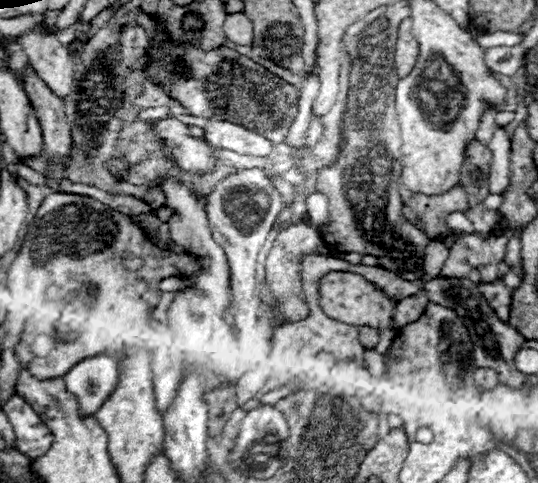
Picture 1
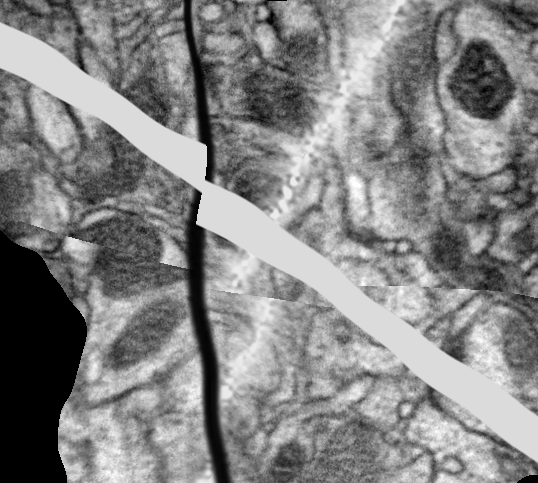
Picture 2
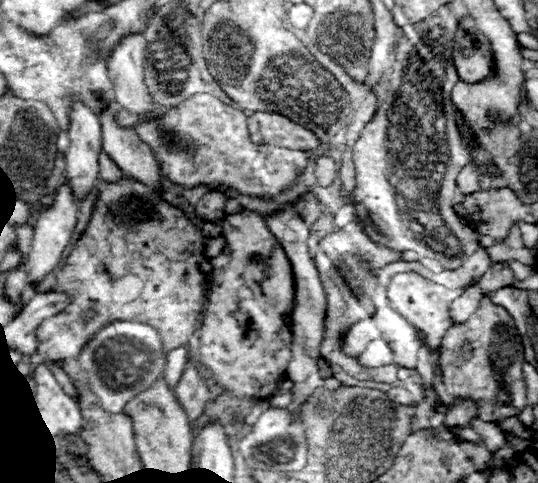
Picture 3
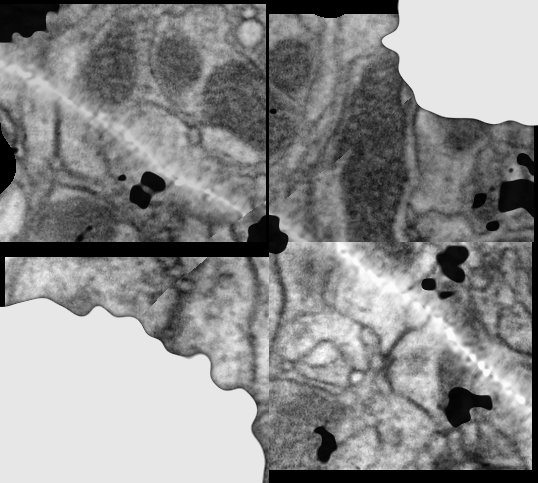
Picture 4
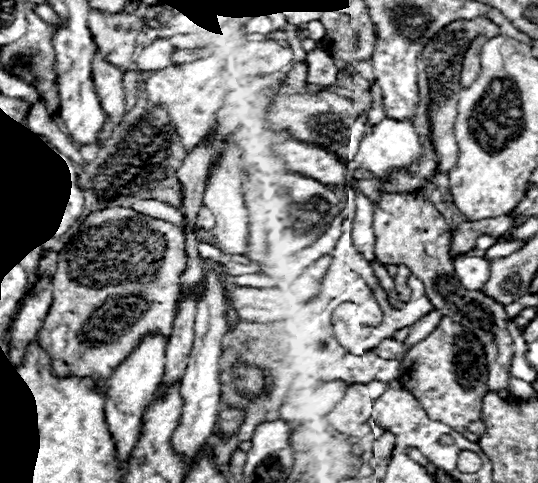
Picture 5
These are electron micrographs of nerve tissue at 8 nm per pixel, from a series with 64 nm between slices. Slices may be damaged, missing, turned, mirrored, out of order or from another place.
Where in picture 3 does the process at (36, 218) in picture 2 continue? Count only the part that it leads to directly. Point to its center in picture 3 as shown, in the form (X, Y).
(56, 227)

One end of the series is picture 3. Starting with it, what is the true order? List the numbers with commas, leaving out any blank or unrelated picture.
3, 4, 1, 2, 5

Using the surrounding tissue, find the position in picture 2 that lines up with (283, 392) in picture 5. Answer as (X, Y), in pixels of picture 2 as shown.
(296, 370)

